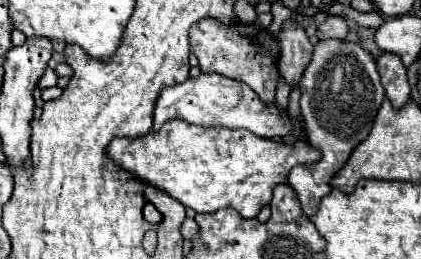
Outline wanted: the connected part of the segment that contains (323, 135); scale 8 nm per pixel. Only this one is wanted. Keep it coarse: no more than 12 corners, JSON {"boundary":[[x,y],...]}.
{"boundary":[[319,40],[299,88],[315,165],[287,184],[305,216],[385,100],[373,56]]}

